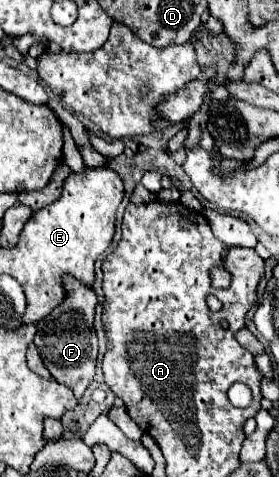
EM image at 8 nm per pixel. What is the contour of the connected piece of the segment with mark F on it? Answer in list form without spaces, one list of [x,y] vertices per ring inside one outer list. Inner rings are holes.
[[[64,274],[64,290],[64,302],[60,302],[60,306],[56,306],[52,314],[36,322],[38,332],[34,344],[52,378],[56,378],[60,384],[66,384],[76,398],[82,398],[84,390],[94,378],[94,366],[98,356],[98,338],[94,330],[96,294],[90,286],[84,286],[82,282],[76,282],[76,278],[70,278],[70,274]]]

